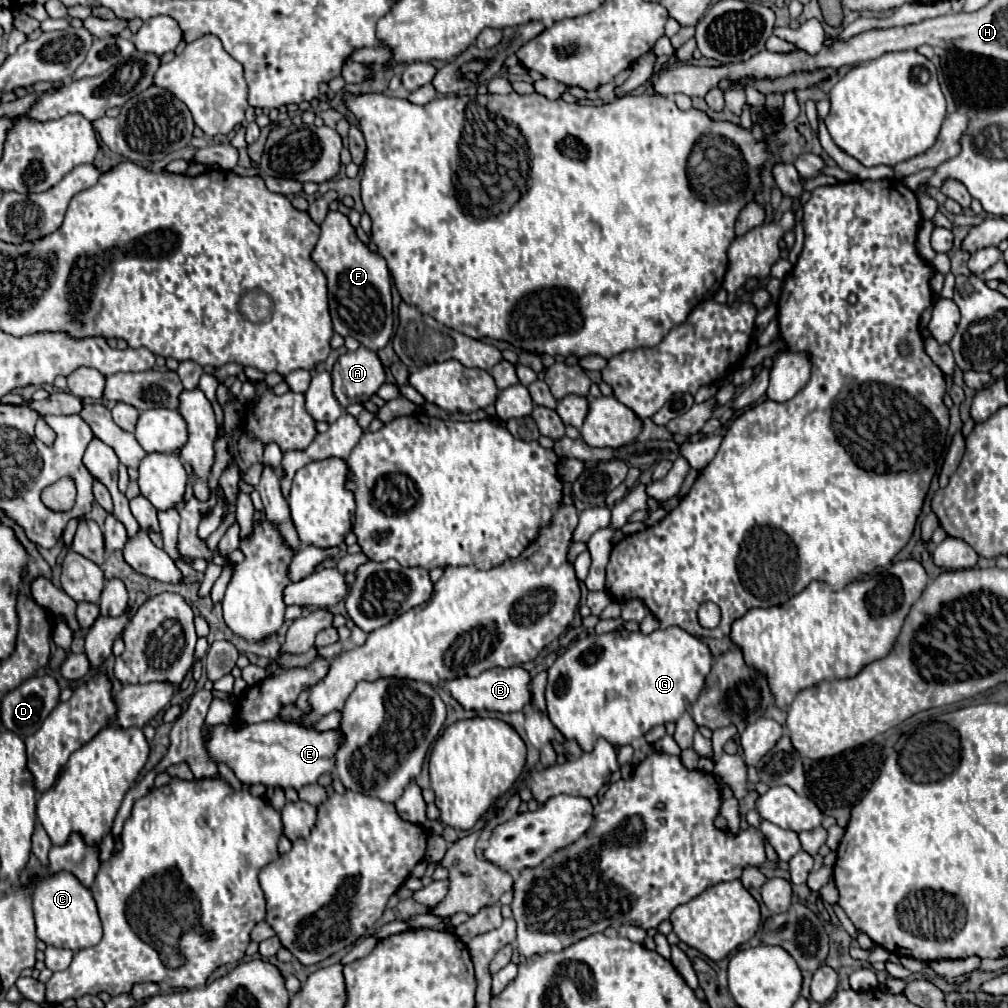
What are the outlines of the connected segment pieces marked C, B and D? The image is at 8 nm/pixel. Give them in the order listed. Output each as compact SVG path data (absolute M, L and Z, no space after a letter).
M68 871L50 875L36 887L32 895L32 911L36 921L36 937L46 945L80 951L102 939L102 925L94 897L90 889L82 887L82 883L78 883L78 879Z
M510 667L510 669L490 669L484 671L478 677L456 677L450 681L444 681L446 691L466 709L466 711L500 711L500 713L512 713L520 711L524 705L530 703L530 677L522 667Z
M52 675L30 677L2 699L2 723L6 729L26 739L60 701L60 687Z

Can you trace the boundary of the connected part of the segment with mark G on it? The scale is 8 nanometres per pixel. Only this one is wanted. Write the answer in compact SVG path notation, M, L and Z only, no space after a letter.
M680 627L656 629L650 635L612 631L604 635L588 635L578 639L574 647L566 649L548 669L546 705L552 725L568 741L576 741L584 753L594 749L598 737L614 747L632 745L642 739L652 727L676 721L698 697L704 687L704 677L712 665L710 649L698 637L682 631Z

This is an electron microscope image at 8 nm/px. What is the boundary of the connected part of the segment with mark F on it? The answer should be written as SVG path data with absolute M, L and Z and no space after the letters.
M330 211L320 225L322 233L312 251L312 261L322 269L328 279L330 317L334 331L342 337L354 337L362 347L378 353L392 337L392 283L386 261L372 253L358 237L348 217L340 211Z

